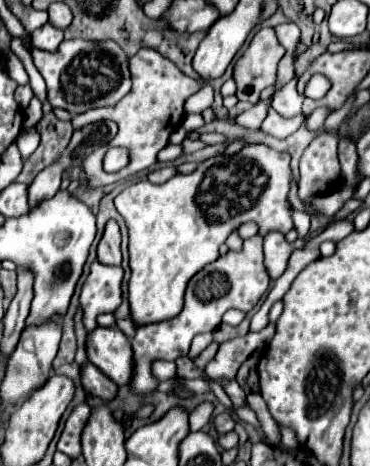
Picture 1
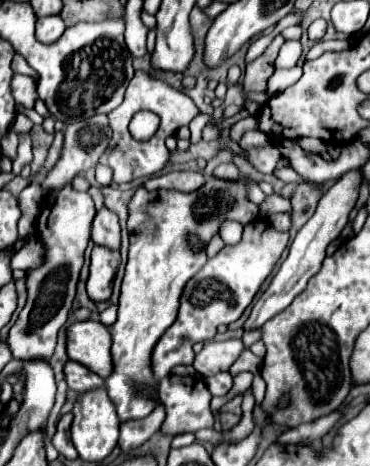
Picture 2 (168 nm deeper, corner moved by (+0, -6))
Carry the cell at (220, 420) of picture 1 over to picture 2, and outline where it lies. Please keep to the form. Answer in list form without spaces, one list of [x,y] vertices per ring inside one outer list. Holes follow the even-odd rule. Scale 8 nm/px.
[[[169,375],[159,385],[159,399],[165,405],[167,417],[161,425],[163,433],[195,433],[203,427],[213,427],[215,417],[209,409],[209,389],[201,377]]]

